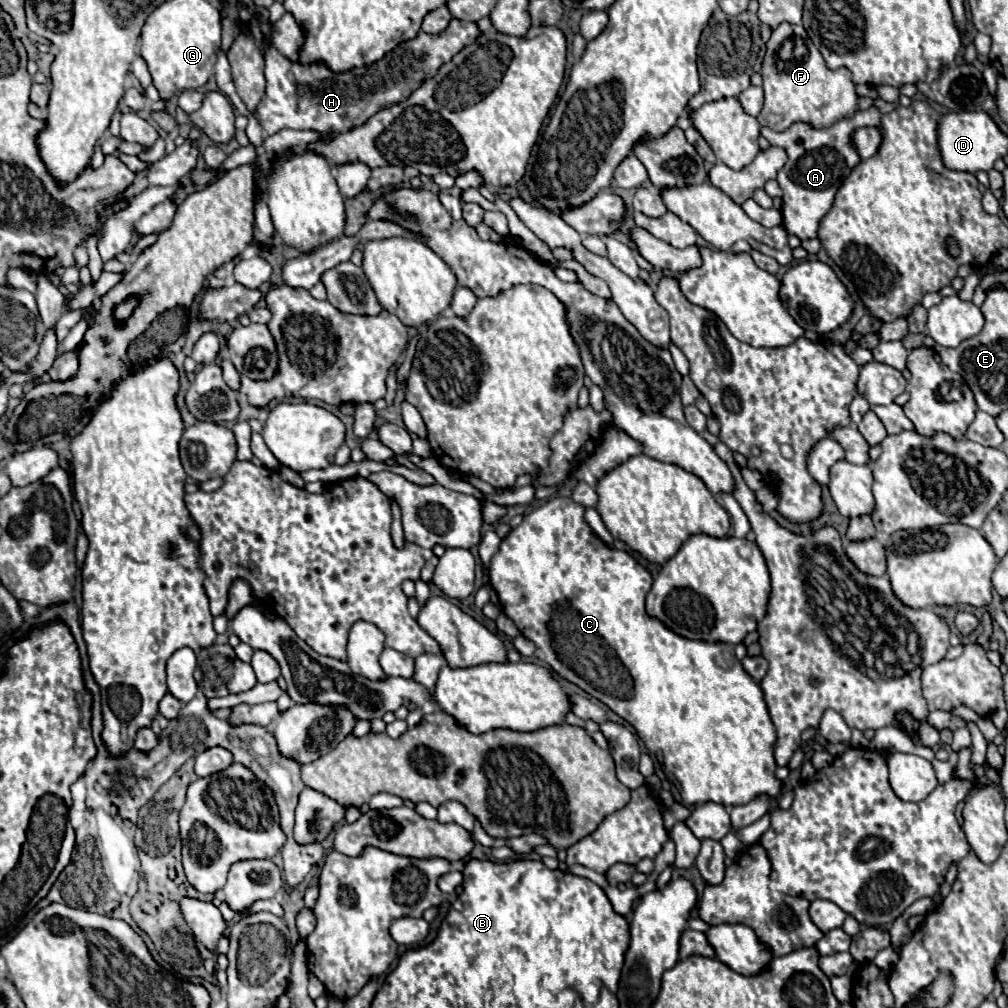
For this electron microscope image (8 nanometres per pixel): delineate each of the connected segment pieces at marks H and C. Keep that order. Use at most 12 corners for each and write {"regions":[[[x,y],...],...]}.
{"regions":[[[475,22],[335,74],[267,48],[265,134],[345,132],[409,98]],[[551,498],[489,580],[535,656],[625,718],[685,804],[779,796],[733,646]]]}

